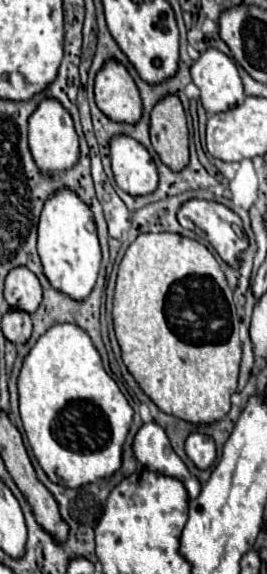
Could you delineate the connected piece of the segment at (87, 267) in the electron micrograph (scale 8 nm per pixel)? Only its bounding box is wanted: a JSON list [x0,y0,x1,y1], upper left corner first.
[37,187,101,301]

